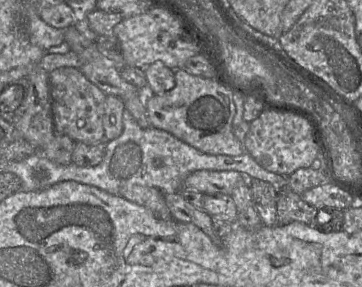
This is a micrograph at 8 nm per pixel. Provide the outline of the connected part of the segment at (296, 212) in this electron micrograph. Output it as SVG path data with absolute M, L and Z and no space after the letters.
M289 187L279 188L277 195L277 224L286 225L293 221L314 225L317 208L306 203L301 195Z

